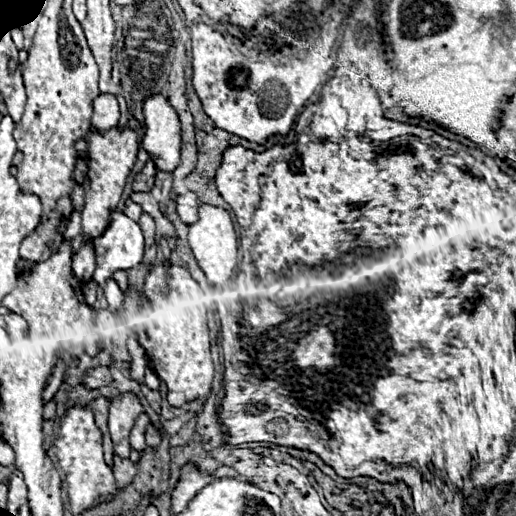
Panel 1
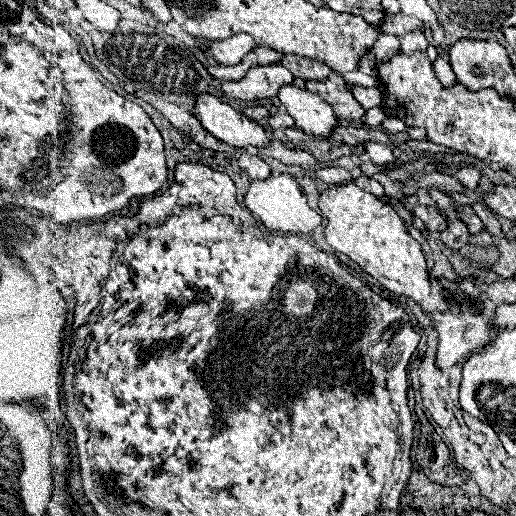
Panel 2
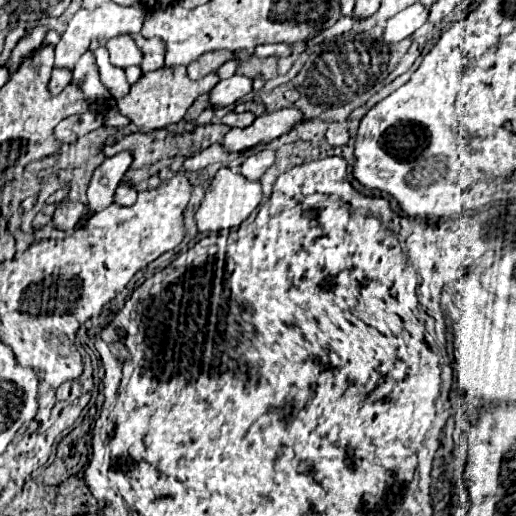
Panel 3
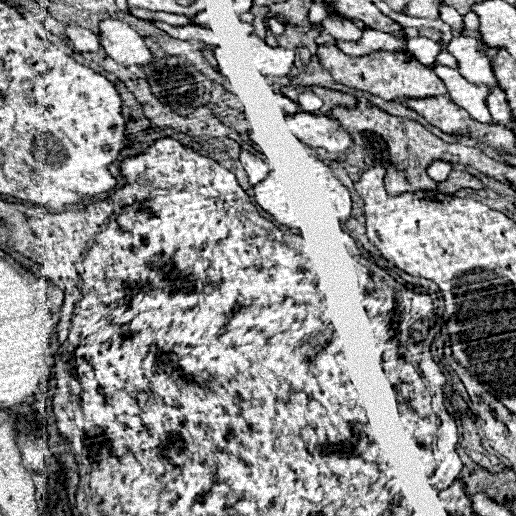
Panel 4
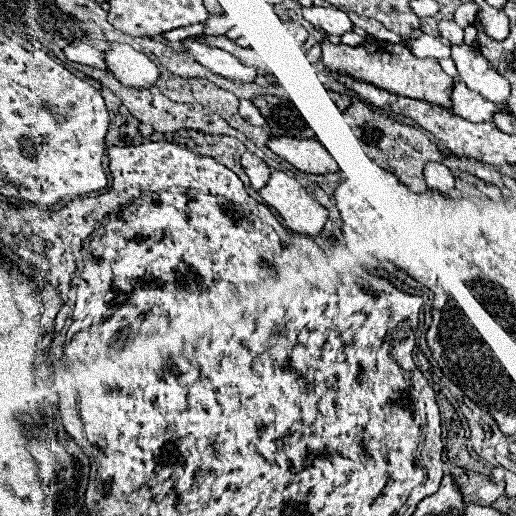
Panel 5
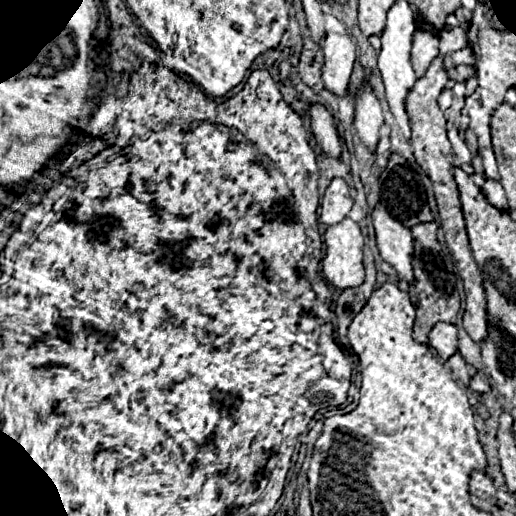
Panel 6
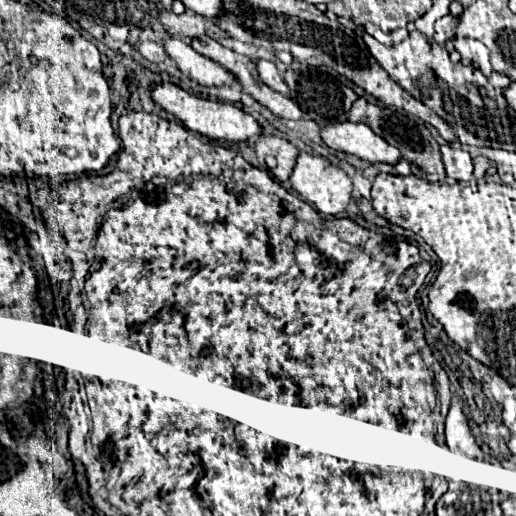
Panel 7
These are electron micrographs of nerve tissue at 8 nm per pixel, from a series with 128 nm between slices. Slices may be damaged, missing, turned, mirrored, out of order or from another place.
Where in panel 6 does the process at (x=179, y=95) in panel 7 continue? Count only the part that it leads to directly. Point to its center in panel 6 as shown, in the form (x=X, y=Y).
(x=324, y=129)

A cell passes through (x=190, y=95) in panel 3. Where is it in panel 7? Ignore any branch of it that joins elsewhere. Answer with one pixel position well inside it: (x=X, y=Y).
(x=460, y=95)

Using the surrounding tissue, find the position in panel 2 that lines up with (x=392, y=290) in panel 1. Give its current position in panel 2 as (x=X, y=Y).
(x=216, y=399)

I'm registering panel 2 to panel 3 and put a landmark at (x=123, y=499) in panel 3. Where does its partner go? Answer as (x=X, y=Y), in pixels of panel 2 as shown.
(x=392, y=499)

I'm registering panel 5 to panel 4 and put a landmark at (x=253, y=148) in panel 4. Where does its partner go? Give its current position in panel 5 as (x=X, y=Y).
(x=251, y=152)

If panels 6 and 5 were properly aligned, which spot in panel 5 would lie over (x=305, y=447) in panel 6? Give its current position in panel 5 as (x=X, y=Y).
(x=426, y=358)

